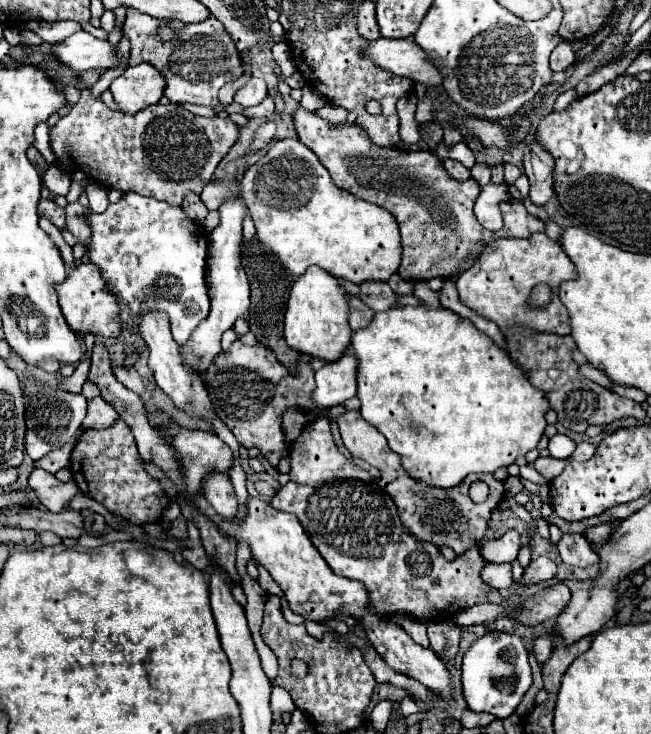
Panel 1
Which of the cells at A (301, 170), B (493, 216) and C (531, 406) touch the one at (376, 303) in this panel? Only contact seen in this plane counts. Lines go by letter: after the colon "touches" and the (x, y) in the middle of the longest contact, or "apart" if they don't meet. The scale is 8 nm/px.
A: touches (373, 280)
B: apart
C: touches (386, 310)

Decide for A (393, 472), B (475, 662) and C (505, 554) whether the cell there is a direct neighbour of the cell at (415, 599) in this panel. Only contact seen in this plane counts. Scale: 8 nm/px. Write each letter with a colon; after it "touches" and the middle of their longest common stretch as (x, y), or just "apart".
A: touches (402, 521)
B: apart
C: touches (479, 554)

